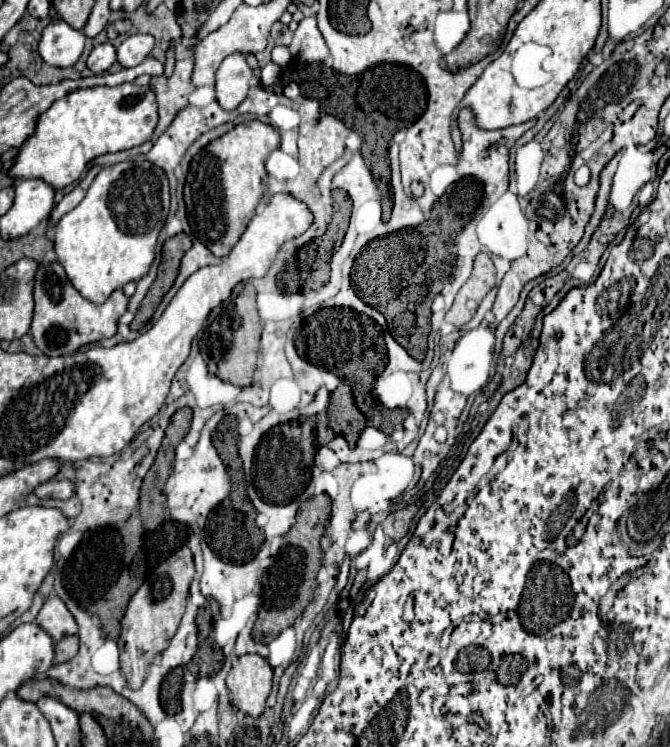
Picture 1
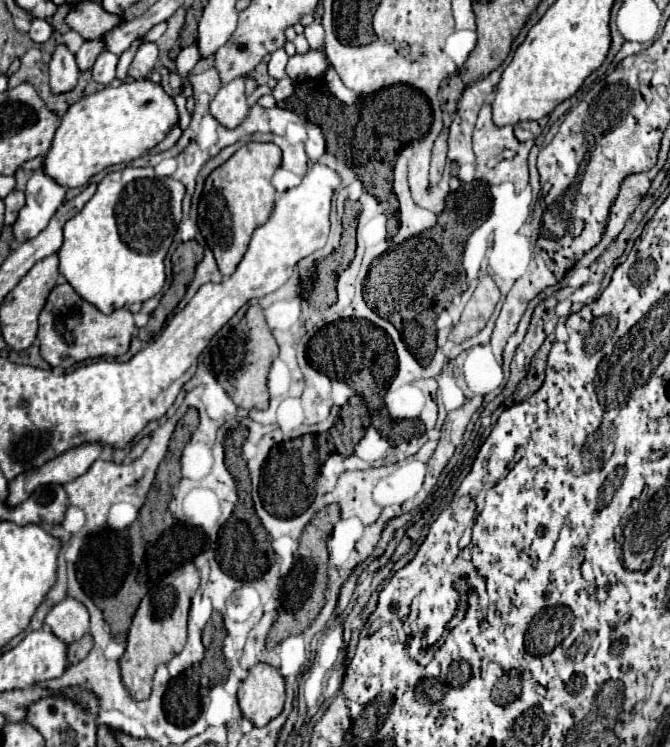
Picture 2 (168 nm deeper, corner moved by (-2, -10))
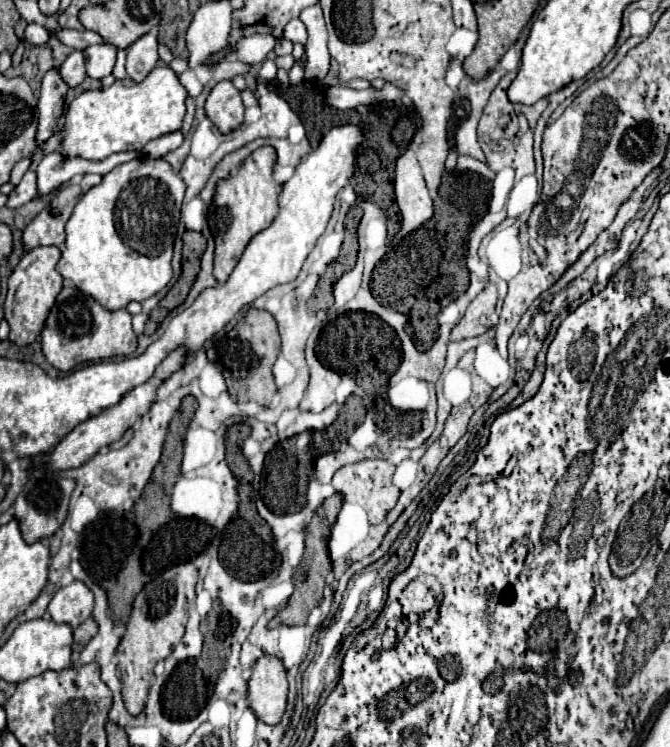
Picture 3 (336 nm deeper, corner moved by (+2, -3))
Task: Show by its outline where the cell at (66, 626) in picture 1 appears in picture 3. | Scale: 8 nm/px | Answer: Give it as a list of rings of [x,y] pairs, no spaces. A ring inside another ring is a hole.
[[[73,580],[69,586],[59,588],[47,608],[53,622],[69,624],[73,630],[91,616],[91,610],[93,610],[93,594],[79,580]]]

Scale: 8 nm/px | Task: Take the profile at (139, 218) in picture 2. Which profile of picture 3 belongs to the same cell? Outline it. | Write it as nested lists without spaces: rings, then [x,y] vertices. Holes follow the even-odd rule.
[[[137,158],[115,166],[109,174],[103,176],[101,184],[85,192],[73,208],[73,214],[65,226],[67,240],[57,264],[59,274],[63,278],[69,278],[83,294],[93,296],[107,310],[125,308],[131,300],[147,300],[149,296],[165,288],[173,276],[171,256],[183,194],[185,182],[171,170],[165,160]]]

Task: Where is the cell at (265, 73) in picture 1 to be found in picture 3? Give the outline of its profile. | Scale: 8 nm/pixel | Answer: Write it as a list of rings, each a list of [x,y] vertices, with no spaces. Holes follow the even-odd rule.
[[[265,60],[265,62],[262,63],[259,77],[265,82],[270,82],[276,79],[277,70],[278,68],[273,60]]]

